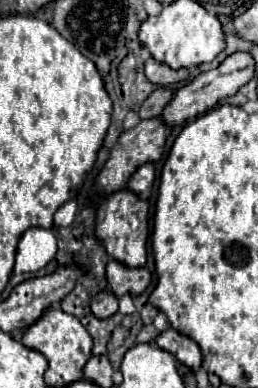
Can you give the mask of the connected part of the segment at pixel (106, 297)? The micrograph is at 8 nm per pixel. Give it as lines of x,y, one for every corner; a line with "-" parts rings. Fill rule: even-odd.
101,290
95,296
91,296
91,310
97,318
109,318
117,312
119,300
111,290

